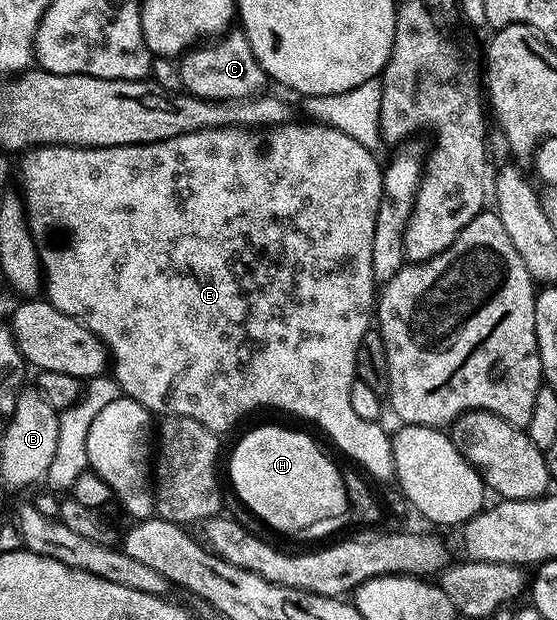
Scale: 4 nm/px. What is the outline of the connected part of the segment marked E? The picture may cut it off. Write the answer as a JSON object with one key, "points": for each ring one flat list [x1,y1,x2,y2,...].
{"points":[[288,122,288,123,285,123,285,124,278,124,278,125,277,125,277,126,276,126,276,128,272,128,272,129,270,129,270,131,268,131,268,132,266,132,266,131,263,131,263,130,252,130,252,129,249,129,249,128,206,128,206,129,205,129,205,130,201,130,201,131,200,131,200,132,186,132,186,133,185,133,185,134,181,134,181,135,180,135,180,136,178,136,178,137,177,137,177,138,169,138,169,139,168,139,168,140,159,140,159,141,157,141,157,143,155,143,155,144,126,144,126,145,125,145,125,146,113,146,113,147,112,147,112,148,70,148,70,146,68,146,68,144,48,144,48,145,46,145,46,146,36,146,36,147,34,147,34,148,32,148,32,149,30,149,30,150,27,150,27,151,24,151,24,152,23,152,23,153,22,153,22,156,21,156,21,159,23,159,23,161,21,161,21,162,20,162,20,164,19,164,19,180,20,180,20,182,21,182,21,183,23,183,23,192,22,192,22,191,21,191,21,196,22,196,22,199,23,199,23,200,24,200,24,201,25,201,25,205,26,205,26,215,27,215,27,225,28,225,28,227,29,227,29,228,30,228,30,229,31,229,31,236,32,236,32,237,33,237,33,238,34,238,34,239,35,239,35,244,36,244,36,246,37,246,37,248,38,248,38,250,39,250,39,263,40,263,40,264,41,264,41,265,42,265,42,275,43,275,43,276,44,276,44,277,45,277,45,296,46,296,46,299,48,299,48,300,50,300,50,301,51,301,51,304,52,304,52,305,53,305,53,306,57,306,57,310,61,310,61,311,62,311,62,312,64,312,64,313,65,313,65,314,69,314,69,315,70,315,70,316,75,316,75,317,77,317,77,318,78,318,78,319,79,319,79,321,80,321,80,322,81,322,81,323,83,323,83,324,84,324,84,325,85,325,85,326,86,326,86,328,88,328,88,329,89,329,89,330,93,330,93,334,94,334,94,335,95,335,95,336,100,336,100,338,101,338,101,339,102,339,102,340,103,340,103,344,104,344,104,346,105,346,105,347,107,347,107,351,108,351,108,353,109,353,109,368,110,368,110,371,111,371,111,372,112,372,112,373,113,373,113,375,114,375,114,378,115,378,115,380,116,380,116,382,117,382,117,383,118,383,118,384,119,384,119,391,120,391,120,393,122,393,122,395,125,395,125,396,127,396,127,397,129,397,129,399,130,399,130,400,135,400,135,401,137,401,137,403,139,403,139,404,140,404,140,405,141,405,141,406,145,406,145,407,146,407,146,408,147,408,147,411,148,411,148,412,150,412,150,413,152,413,152,414,158,414,158,412,160,412,160,414,161,414,161,415,160,415,160,417,163,417,163,418,166,418,166,417,171,417,171,416,184,416,184,417,185,417,185,418,191,418,191,419,196,419,196,420,197,420,197,422,199,422,199,423,200,423,200,424,201,424,201,425,202,425,202,426,205,426,205,427,208,427,208,428,209,428,209,430,210,430,210,431,211,431,211,432,214,432,214,433,216,433,216,434,223,434,223,431,225,431,225,430,226,430,226,428,231,428,231,427,233,427,233,426,234,426,234,424,235,424,235,423,237,423,237,422,238,422,238,420,239,420,239,419,241,419,241,418,242,418,242,416,243,416,243,415,245,415,245,414,246,414,246,412,251,412,251,411,253,411,253,410,254,410,254,408,280,408,280,410,281,410,281,411,283,411,283,412,292,412,292,414,293,414,293,415,295,415,295,416,300,416,300,418,301,418,301,419,303,419,303,420,312,420,312,422,313,422,313,423,315,423,315,424,316,424,316,426,317,426,317,427,319,427,319,428,320,428,320,430,321,430,321,431,323,431,323,432,324,432,324,434,325,434,325,435,327,435,327,436,328,436,328,438,329,438,329,439,331,439,331,440,332,440,332,442,333,442,333,443,335,443,335,444,336,444,336,446,337,446,337,447,339,447,339,448,340,448,340,450,341,450,341,451,343,451,343,452,344,452,344,454,345,454,345,455,347,455,347,456,348,456,348,458,349,458,349,459,351,459,351,460,356,460,356,462,357,462,357,463,359,463,359,464,360,464,360,466,359,466,359,465,358,465,358,467,359,467,359,468,360,468,360,469,362,469,362,471,363,471,363,472,364,472,364,473,366,473,366,475,367,475,367,476,368,476,368,477,371,477,371,476,376,476,376,478,377,478,377,479,379,479,379,480,389,480,389,482,391,482,391,481,394,481,394,480,395,480,395,463,394,463,394,462,393,462,393,450,392,450,392,449,391,449,391,441,392,441,392,437,391,437,391,436,390,436,390,435,389,435,389,432,388,432,388,436,387,436,387,432,386,432,386,430,385,430,385,429,383,429,383,428,382,428,382,426,383,426,383,424,382,424,382,423,379,423,379,422,373,422,373,421,366,421,366,420,365,420,365,419,363,419,363,418,361,418,361,417,360,417,360,415,358,415,358,414,357,414,357,413,356,413,356,411,354,411,354,410,353,410,353,407,352,407,352,399,351,399,351,398,350,398,350,390,351,390,351,389,353,389,353,384,354,384,354,382,355,382,355,380,356,380,356,379,357,379,357,377,356,377,356,372,355,372,355,359,356,359,356,358,357,358,357,350,358,350,358,344,359,344,359,343,360,343,360,342,361,342,361,340,362,340,362,336,363,336,363,335,365,335,365,334,366,334,366,332,367,332,367,330,368,330,368,329,370,329,370,328,371,328,371,327,372,327,372,324,373,324,373,309,374,309,374,308,375,308,375,307,376,307,376,304,377,304,377,281,376,281,376,278,375,278,375,275,374,275,374,274,373,274,373,234,374,234,374,233,375,233,375,227,376,227,376,226,377,226,377,210,378,210,378,209,379,209,379,203,380,203,380,202,382,202,382,201,383,201,383,199,385,199,385,197,384,197,384,194,383,194,383,168,382,168,382,167,381,167,381,164,378,164,378,162,377,162,377,161,375,161,375,159,377,159,377,156,376,156,376,153,373,153,373,152,371,152,371,151,369,151,369,149,368,149,368,148,366,148,366,147,365,147,365,146,361,146,361,142,357,142,357,141,356,141,356,140,354,140,354,139,353,139,353,138,349,138,349,134,341,134,341,130,337,130,337,129,336,129,336,128,330,128,330,127,329,127,329,126,325,126,325,125,324,125,324,124,316,124,316,123,314,123,314,122,307,122,307,123,308,123,308,124,295,124,295,123,296,123,296,122]]}

